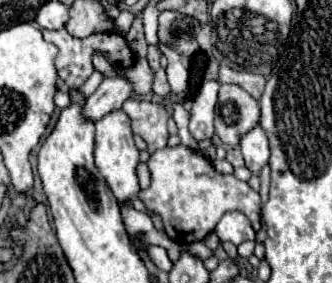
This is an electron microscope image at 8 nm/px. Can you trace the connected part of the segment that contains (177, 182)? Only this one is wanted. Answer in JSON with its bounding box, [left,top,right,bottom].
[139,146,261,244]

